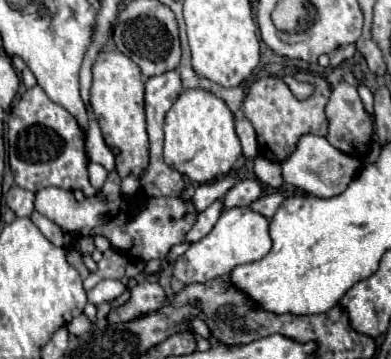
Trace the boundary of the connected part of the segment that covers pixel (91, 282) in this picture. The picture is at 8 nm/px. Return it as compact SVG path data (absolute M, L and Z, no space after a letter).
M113 248L105 250L105 252L103 252L103 258L101 258L101 262L99 262L99 270L93 272L93 274L83 282L85 290L91 290L97 282L101 282L101 280L105 280L105 278L117 278L117 280L121 280L121 278L125 276L125 266L127 266L127 258L125 258L121 252L117 252L117 250L113 250Z

